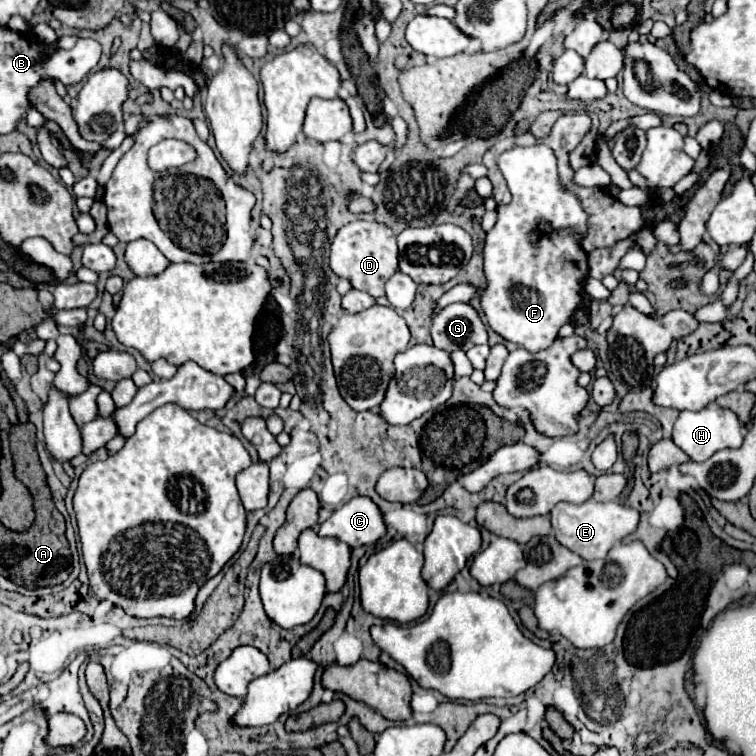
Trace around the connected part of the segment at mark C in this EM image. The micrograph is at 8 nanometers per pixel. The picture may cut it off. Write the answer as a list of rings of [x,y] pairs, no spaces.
[[[352,497],[320,525],[320,537],[336,537],[348,547],[376,543],[386,533],[382,513],[370,497]]]

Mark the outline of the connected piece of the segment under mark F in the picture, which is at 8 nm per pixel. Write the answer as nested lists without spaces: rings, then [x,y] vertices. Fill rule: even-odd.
[[[506,151],[498,157],[498,167],[508,183],[512,193],[512,201],[508,205],[498,205],[498,221],[488,231],[484,243],[484,275],[486,275],[486,289],[480,297],[482,313],[486,315],[488,325],[502,335],[504,339],[524,347],[526,351],[542,351],[550,347],[556,339],[558,329],[570,321],[574,311],[582,303],[584,281],[588,277],[588,255],[582,249],[582,239],[588,231],[588,213],[584,211],[580,199],[568,191],[556,179],[556,187],[550,187],[550,181],[536,181],[532,173],[520,173],[520,169],[512,167],[512,157],[506,161]],[[546,221],[552,231],[542,233],[538,223]],[[530,231],[538,231],[538,239],[530,239]]]

